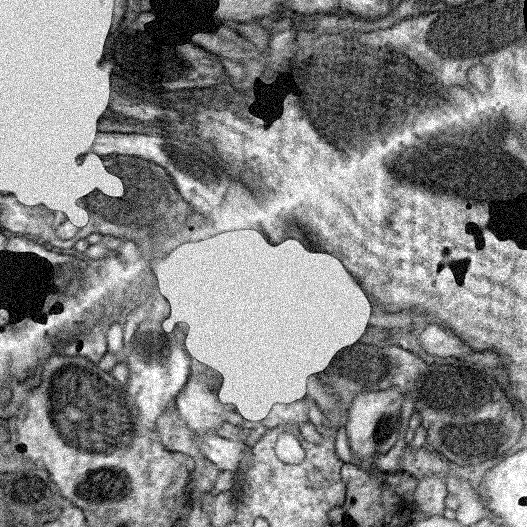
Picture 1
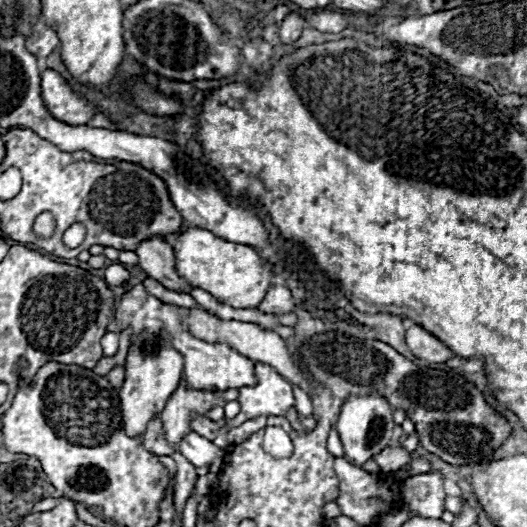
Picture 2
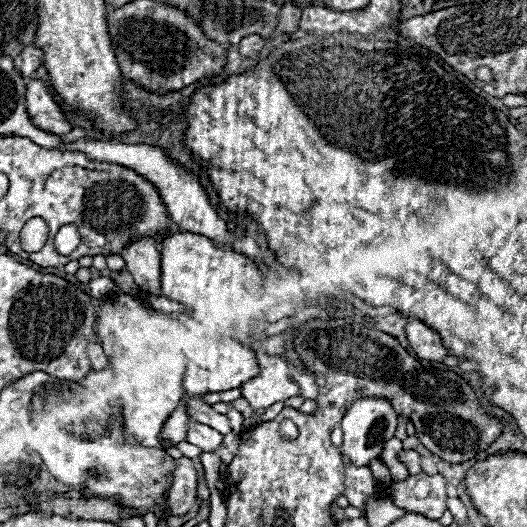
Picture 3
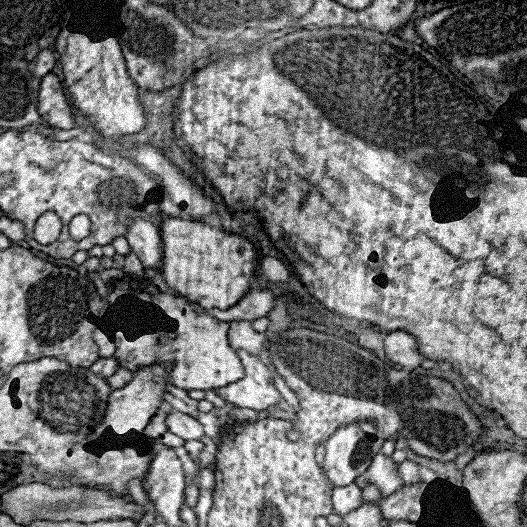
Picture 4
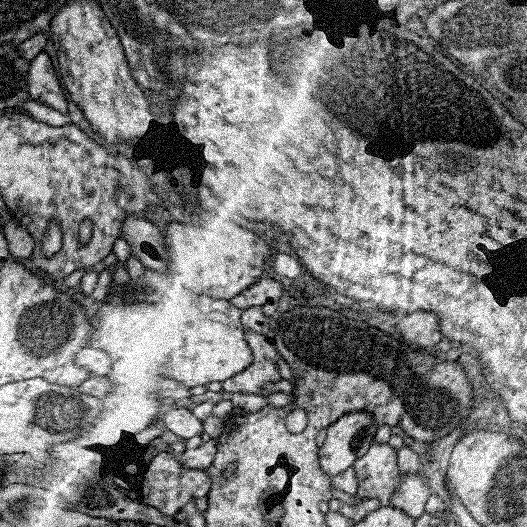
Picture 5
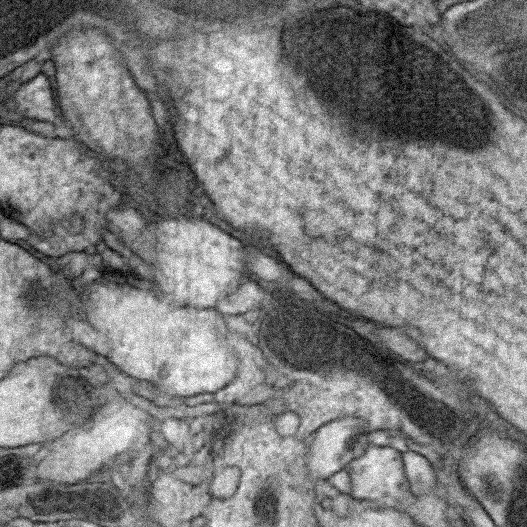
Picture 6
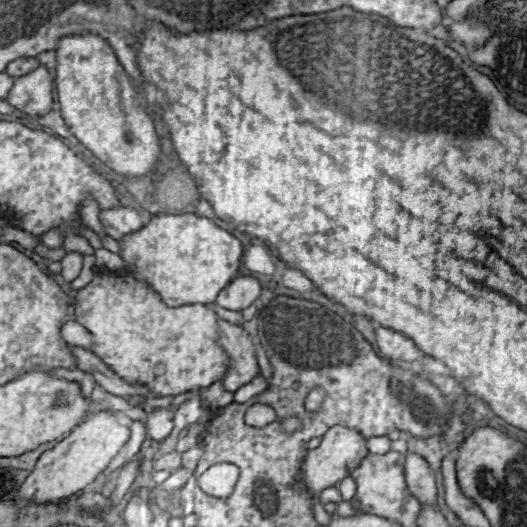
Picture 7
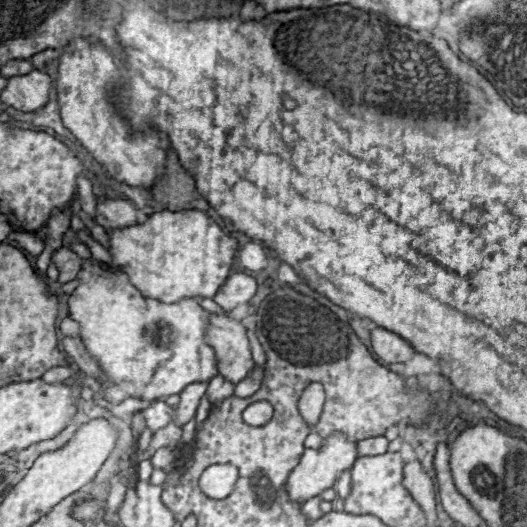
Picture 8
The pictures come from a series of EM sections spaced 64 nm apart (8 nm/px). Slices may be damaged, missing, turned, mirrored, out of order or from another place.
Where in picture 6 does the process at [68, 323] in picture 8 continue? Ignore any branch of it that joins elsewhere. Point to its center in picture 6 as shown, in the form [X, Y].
[84, 333]

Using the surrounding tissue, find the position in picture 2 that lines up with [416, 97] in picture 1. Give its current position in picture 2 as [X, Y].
[430, 92]

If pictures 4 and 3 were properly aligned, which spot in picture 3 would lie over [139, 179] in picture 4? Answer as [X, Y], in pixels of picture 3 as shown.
[135, 187]

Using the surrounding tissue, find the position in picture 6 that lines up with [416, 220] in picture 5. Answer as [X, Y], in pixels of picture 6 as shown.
[404, 228]

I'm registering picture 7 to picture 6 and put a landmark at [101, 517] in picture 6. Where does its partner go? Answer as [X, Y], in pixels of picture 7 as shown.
[97, 524]

